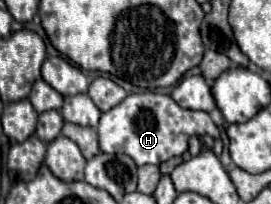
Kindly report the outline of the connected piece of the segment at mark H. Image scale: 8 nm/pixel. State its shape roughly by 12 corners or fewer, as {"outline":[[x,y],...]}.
{"outline":[[134,93],[102,113],[104,153],[160,165],[190,137],[220,137],[206,111]]}

